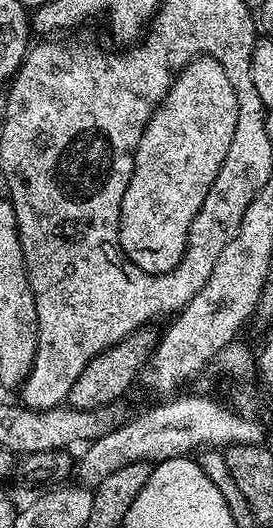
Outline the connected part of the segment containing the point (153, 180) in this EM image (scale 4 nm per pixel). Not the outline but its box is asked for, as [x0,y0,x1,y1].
[119,55,239,275]

